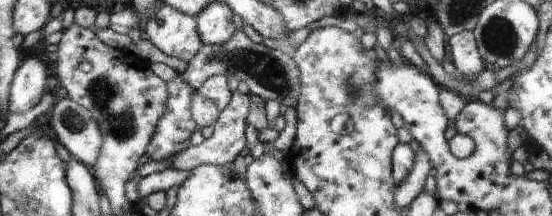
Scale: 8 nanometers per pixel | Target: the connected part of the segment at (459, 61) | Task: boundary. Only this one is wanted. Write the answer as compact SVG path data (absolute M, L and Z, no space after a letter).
M462 31L448 39L448 57L462 76L476 76L485 70L473 31Z

